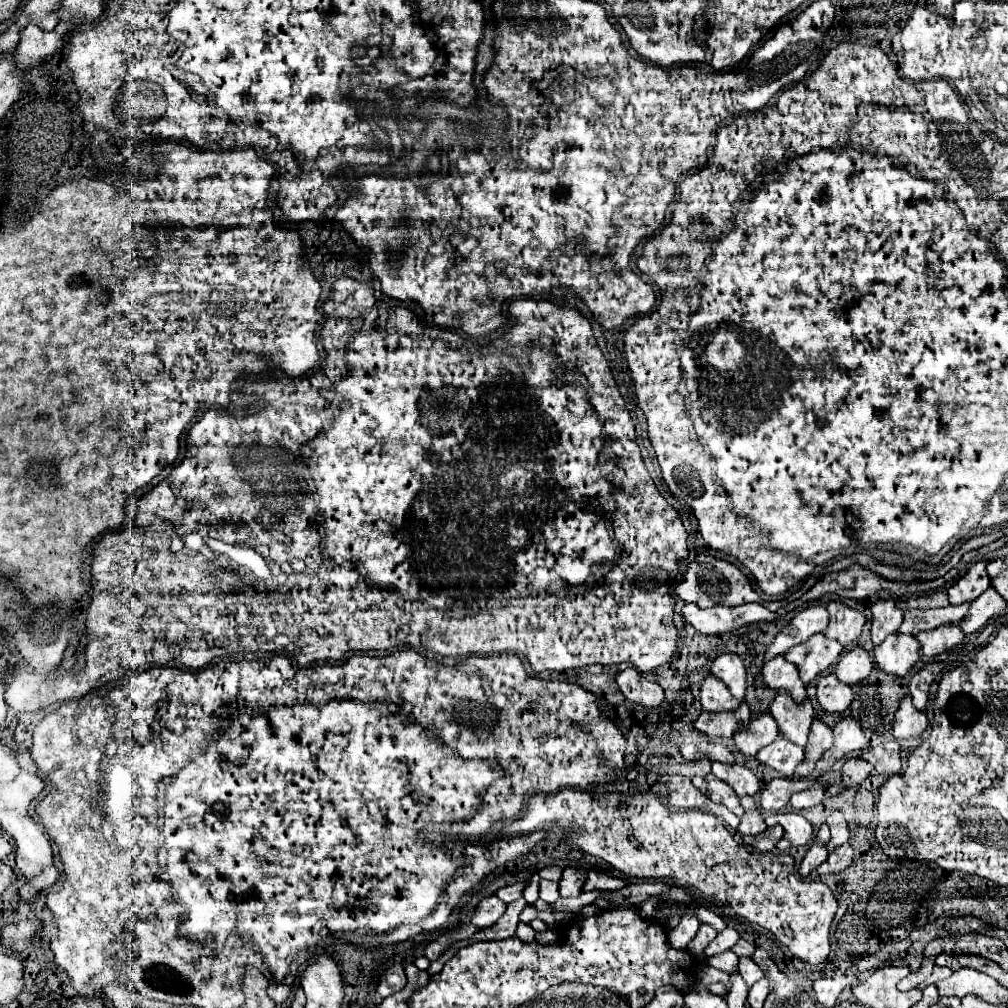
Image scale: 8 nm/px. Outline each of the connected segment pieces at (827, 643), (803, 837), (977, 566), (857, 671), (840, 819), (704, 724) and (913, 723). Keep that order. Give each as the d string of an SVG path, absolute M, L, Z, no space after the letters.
M824 633L812 635L808 641L794 645L784 657L800 669L804 683L810 683L814 677L824 673L842 653L842 645L836 639L828 639Z
M774 813L766 819L766 823L768 825L780 823L784 827L784 837L776 845L780 851L810 843L812 833L814 833L810 821L806 817L802 817L800 813Z
M980 559L976 561L952 587L948 587L948 597L952 605L974 601L980 593L984 593L990 587L990 577L986 573L988 561Z
M852 647L846 655L842 655L834 673L844 683L856 683L856 681L864 681L872 669L874 669L872 657L862 647Z
M832 811L832 815L828 817L828 825L830 825L830 831L832 831L828 851L834 851L836 847L840 847L840 845L844 845L848 841L850 831L848 831L846 819L844 819L844 815L840 811Z
M744 699L736 709L722 711L722 713L708 713L702 711L696 719L694 727L712 737L732 737L732 733L744 729L752 719L752 709Z
M904 695L900 699L900 707L894 715L892 723L892 735L896 739L906 739L906 737L918 737L928 725L928 717L924 711L916 709L910 695Z

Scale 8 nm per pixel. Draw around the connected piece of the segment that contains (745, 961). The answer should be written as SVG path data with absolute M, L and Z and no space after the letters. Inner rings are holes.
M740 957L740 965L738 965L738 969L740 969L740 975L746 979L748 985L752 985L752 983L756 983L758 979L764 977L762 969L760 969L750 957Z

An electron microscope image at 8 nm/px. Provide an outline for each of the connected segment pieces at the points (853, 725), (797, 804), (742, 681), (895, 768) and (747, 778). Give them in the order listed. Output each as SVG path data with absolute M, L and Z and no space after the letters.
M854 717L840 718L833 727L836 759L847 758L854 751L863 750L868 744L858 719Z
M816 779L812 789L794 793L794 795L790 797L790 805L792 805L796 811L800 811L800 809L808 809L808 807L818 805L822 799L824 799L824 785L822 785L822 779Z
M722 653L712 661L710 671L720 677L732 691L736 699L746 695L746 669L736 653Z
M894 740L878 745L869 752L872 754L870 757L878 763L873 764L875 773L884 774L885 777L888 777L901 771L901 751Z
M712 761L712 773L726 781L738 797L742 795L756 795L760 789L760 779L744 765L738 763L720 763L720 761Z

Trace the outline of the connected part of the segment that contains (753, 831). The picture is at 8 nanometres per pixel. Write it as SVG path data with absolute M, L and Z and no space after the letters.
M748 809L740 819L738 833L740 835L758 835L762 831L766 831L766 823L764 823L762 813L758 809Z

